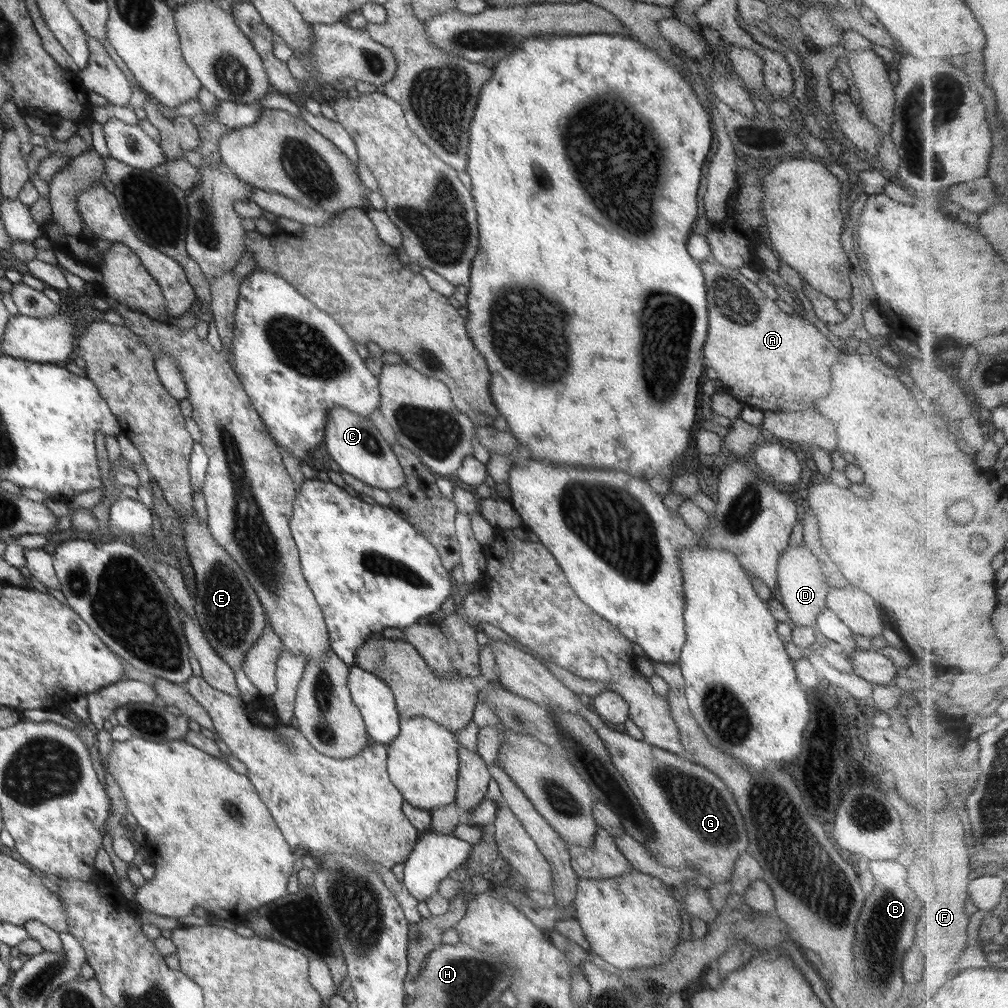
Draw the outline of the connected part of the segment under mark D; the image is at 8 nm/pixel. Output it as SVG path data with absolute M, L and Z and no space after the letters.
M803 542L799 546L788 544L785 550L781 551L776 566L776 583L779 586L781 604L786 608L792 622L790 626L815 623L817 615L826 607L826 594L831 587L827 585L817 559Z

